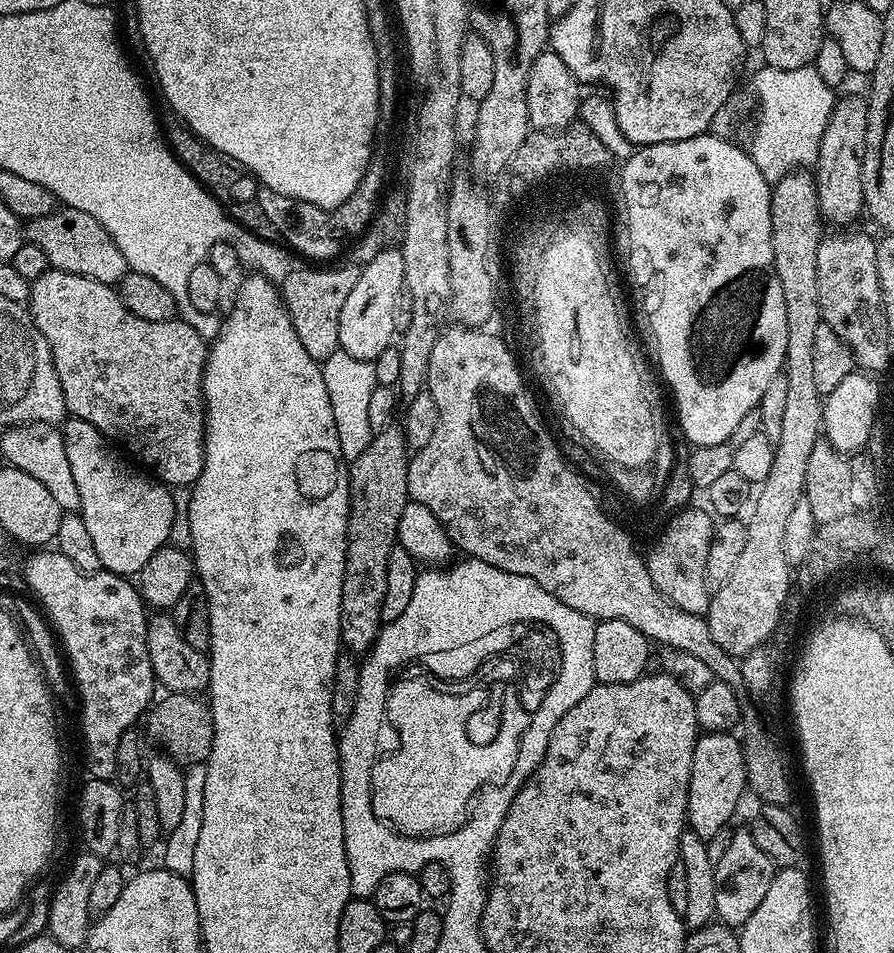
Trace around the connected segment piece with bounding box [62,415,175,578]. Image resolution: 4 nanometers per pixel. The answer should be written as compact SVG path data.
M69 415L63 421L62 431L66 446L66 459L70 461L70 470L74 474L74 482L78 485L80 510L78 515L82 522L86 522L86 530L94 542L94 550L98 550L100 567L103 571L113 572L115 576L125 578L135 577L154 558L158 549L169 543L171 523L174 522L175 506L172 488L163 482L157 482L147 475L139 476L110 443L108 437L103 436L90 422L82 418Z

